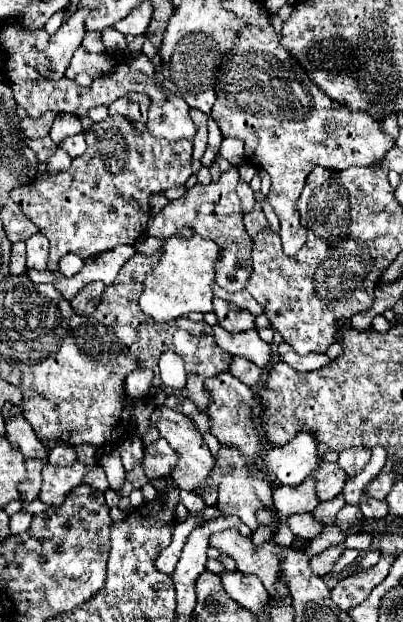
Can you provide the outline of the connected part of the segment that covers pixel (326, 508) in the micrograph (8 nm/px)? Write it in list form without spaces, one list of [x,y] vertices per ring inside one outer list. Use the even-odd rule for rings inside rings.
[[[339,494],[339,498],[333,498],[333,500],[327,500],[327,502],[319,502],[319,506],[315,508],[313,516],[315,516],[315,520],[319,520],[323,524],[333,524],[335,518],[337,518],[337,514],[339,514],[339,510],[345,504],[347,502],[345,502],[343,494]]]

